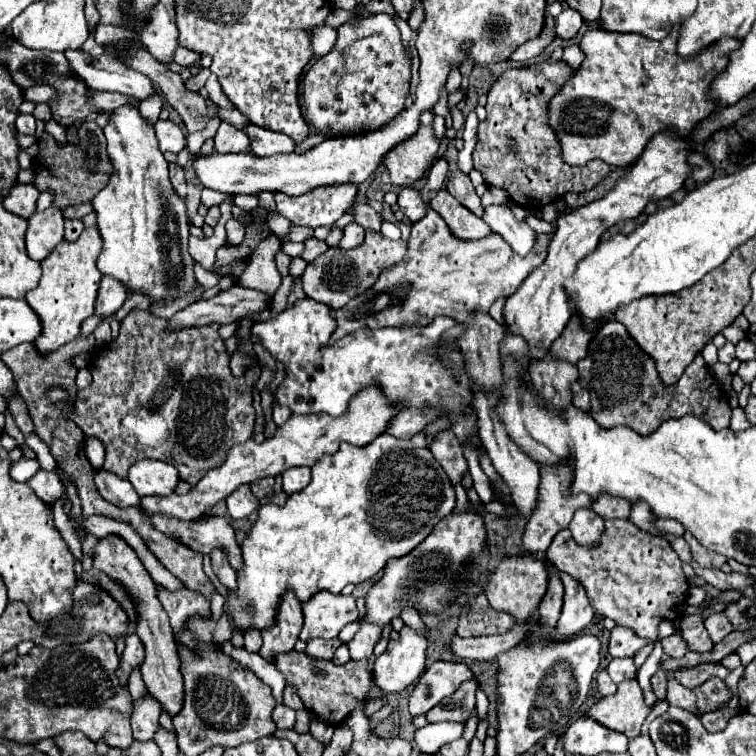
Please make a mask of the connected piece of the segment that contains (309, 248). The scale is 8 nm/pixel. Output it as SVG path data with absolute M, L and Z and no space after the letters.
M308 238L306 242L304 242L304 250L302 250L302 258L304 258L304 262L312 262L312 260L316 260L324 250L328 250L328 246L326 246L326 242L322 242L322 240L316 240L316 238Z

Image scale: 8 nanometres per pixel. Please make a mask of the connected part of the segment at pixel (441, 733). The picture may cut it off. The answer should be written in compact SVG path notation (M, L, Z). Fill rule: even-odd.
M456 722L428 724L428 726L416 730L416 734L414 734L414 742L418 744L420 752L424 752L424 754L432 754L432 752L440 750L442 744L460 738L460 736L462 736L462 730L464 730L464 724L456 724Z

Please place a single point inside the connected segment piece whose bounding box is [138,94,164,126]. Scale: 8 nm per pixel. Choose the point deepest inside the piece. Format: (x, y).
(150, 109)

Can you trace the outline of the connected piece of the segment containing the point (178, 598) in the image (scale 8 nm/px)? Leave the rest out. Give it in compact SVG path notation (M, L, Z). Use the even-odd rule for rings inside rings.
M178 588L178 590L160 590L158 600L162 608L166 610L172 630L182 634L184 624L196 616L196 614L210 614L210 600L202 596L200 592L192 592L188 588Z

